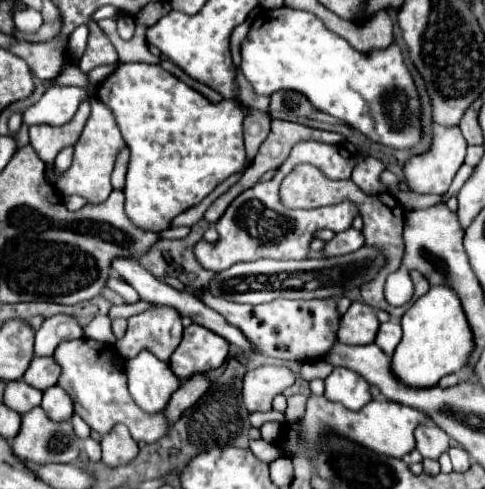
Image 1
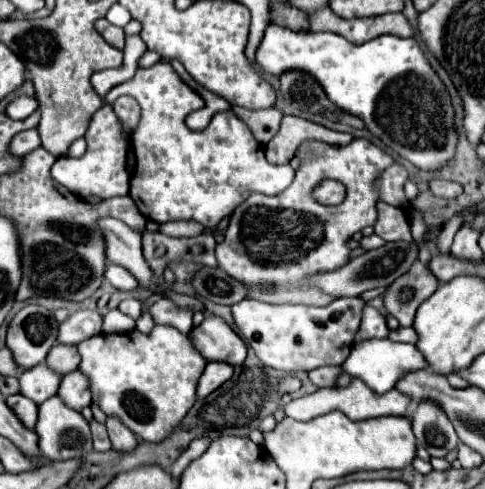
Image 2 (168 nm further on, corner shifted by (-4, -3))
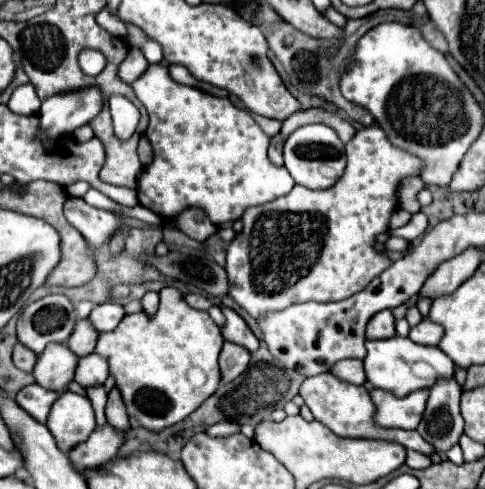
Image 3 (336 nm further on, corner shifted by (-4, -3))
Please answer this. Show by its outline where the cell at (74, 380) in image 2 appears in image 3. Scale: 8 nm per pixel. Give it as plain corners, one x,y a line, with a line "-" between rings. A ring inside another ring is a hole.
84,356
78,366
76,366
76,374
74,374
74,382
78,382
84,390
94,388
104,384
108,378
108,368
106,368
106,360
102,360
100,356

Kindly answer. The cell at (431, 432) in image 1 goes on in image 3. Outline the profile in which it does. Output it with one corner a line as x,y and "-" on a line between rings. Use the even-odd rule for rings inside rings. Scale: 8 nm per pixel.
442,380
430,388
428,408
424,410
416,430
438,452
448,452
462,436
464,420
458,408
460,392
462,388
456,384
456,380

